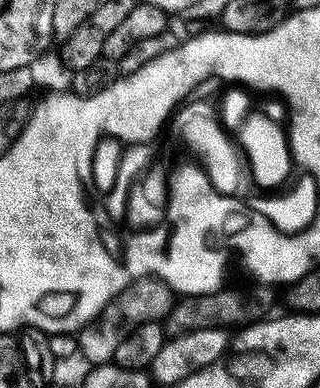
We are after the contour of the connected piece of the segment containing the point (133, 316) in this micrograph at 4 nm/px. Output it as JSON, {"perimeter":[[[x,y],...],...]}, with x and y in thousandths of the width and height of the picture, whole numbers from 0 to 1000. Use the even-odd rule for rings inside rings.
{"perimeter":[[[472,714],[409,729],[284,832],[241,856],[253,923],[275,928],[288,941],[347,933],[375,879],[388,879],[400,858],[413,858],[453,832],[506,832],[544,794],[547,778],[550,753],[503,719]]]}

